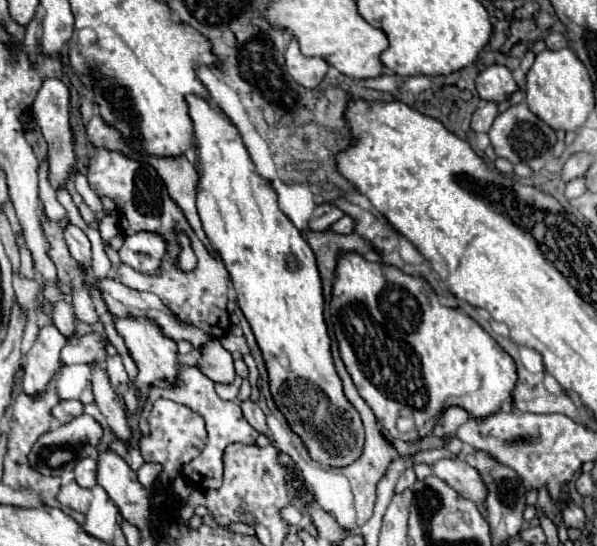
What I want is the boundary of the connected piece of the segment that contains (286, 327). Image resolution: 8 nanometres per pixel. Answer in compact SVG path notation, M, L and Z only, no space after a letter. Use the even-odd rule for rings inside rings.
M186 95L188 113L194 125L194 141L198 151L198 163L202 173L196 185L196 207L202 221L202 229L210 239L210 245L220 253L226 265L234 289L238 293L238 307L248 319L258 347L264 355L270 375L270 391L278 409L286 415L288 425L298 433L314 461L322 467L344 467L362 455L364 427L358 411L348 403L342 381L334 369L330 353L330 337L324 323L324 297L322 283L316 271L316 259L308 247L304 235L294 223L280 211L278 197L268 179L256 173L256 165L250 159L238 127L208 99L198 95Z

